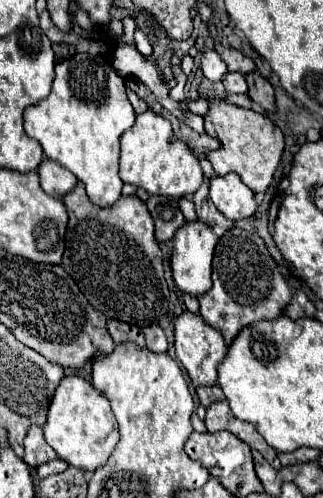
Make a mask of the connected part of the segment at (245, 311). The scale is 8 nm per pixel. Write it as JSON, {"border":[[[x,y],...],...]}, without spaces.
{"border":[[[231,228],[219,238],[213,258],[213,288],[209,290],[209,294],[203,294],[199,298],[199,306],[201,318],[223,334],[227,346],[249,324],[283,316],[291,300],[293,292],[285,276],[279,272],[275,260],[269,256],[269,250],[261,236],[249,234],[241,228]]]}

